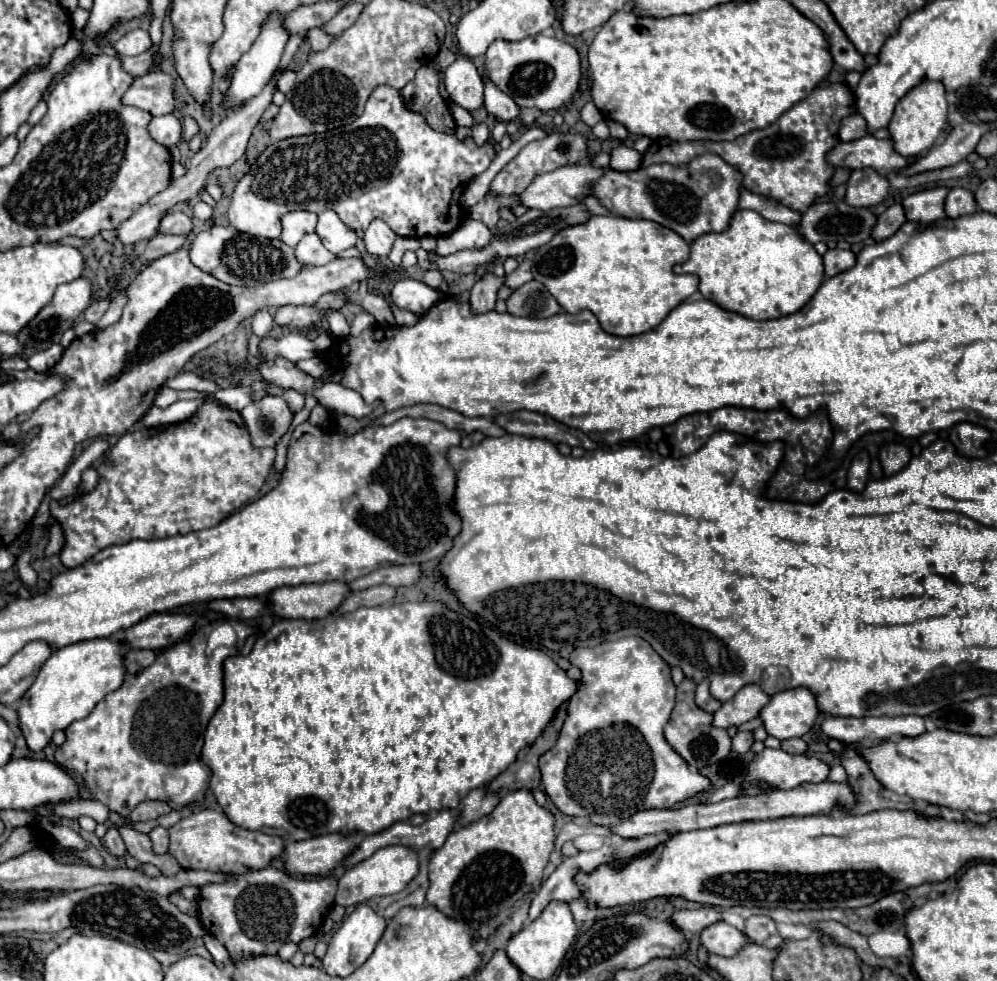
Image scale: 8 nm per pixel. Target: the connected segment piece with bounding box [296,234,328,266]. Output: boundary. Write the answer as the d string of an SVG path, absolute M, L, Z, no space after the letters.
M306 234L306 236L298 242L298 246L296 246L296 258L298 258L302 264L312 266L314 254L310 254L310 252L328 252L328 250L324 248L322 240L320 240L316 234Z

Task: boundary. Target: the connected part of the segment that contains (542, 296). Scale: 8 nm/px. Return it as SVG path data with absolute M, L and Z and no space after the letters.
M534 280L514 290L506 300L506 308L512 316L524 318L548 318L562 312L560 304L550 296L550 292Z

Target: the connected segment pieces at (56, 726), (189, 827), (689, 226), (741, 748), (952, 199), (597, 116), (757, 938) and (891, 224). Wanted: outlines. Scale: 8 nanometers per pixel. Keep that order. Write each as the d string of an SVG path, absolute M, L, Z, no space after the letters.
M96 638L58 648L40 668L34 684L18 700L16 712L22 736L32 752L44 750L56 730L66 730L74 720L82 720L110 692L120 688L124 666L124 646L114 638Z
M172 810L166 816L160 816L152 822L138 822L134 828L140 832L150 832L156 824L166 826L170 834L170 848L168 854L172 854L182 868L198 868L198 870L210 870L210 872L246 872L246 870L260 870L270 864L272 858L280 856L284 850L284 840L278 836L268 836L264 832L252 832L246 828L238 828L232 824L224 812L216 810L200 810L186 818L182 818L180 812Z
M702 154L684 168L676 168L672 164L642 166L634 172L618 172L606 168L604 174L592 184L590 196L598 198L600 204L614 214L612 196L620 188L626 188L630 218L652 220L660 226L674 230L686 242L692 242L706 232L724 232L728 228L730 216L738 210L740 182L740 172L736 172L736 168L720 160L720 156Z
M738 732L734 738L732 738L732 750L738 752L738 754L744 754L750 750L754 738L752 738L752 732Z
M952 188L946 196L946 204L944 204L944 212L948 218L960 218L960 216L968 216L976 212L976 202L974 202L974 194L964 190L964 188Z
M590 100L590 102L582 108L582 120L584 120L588 126L594 126L596 122L604 120L604 116L602 116L602 112L594 106L594 102Z
M750 916L746 920L744 934L750 942L760 944L764 948L778 948L782 944L782 936L778 934L774 920L768 916Z
M894 204L894 206L890 206L884 214L878 216L876 228L872 228L872 238L874 238L876 242L886 240L886 238L892 236L904 222L906 222L906 216L904 216L902 206L900 206L900 204Z

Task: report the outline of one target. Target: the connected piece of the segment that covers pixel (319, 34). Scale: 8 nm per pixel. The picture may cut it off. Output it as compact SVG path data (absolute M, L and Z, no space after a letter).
M312 28L310 32L306 32L306 42L310 44L310 50L324 50L328 48L328 44L332 42L332 36L324 34L320 28Z

